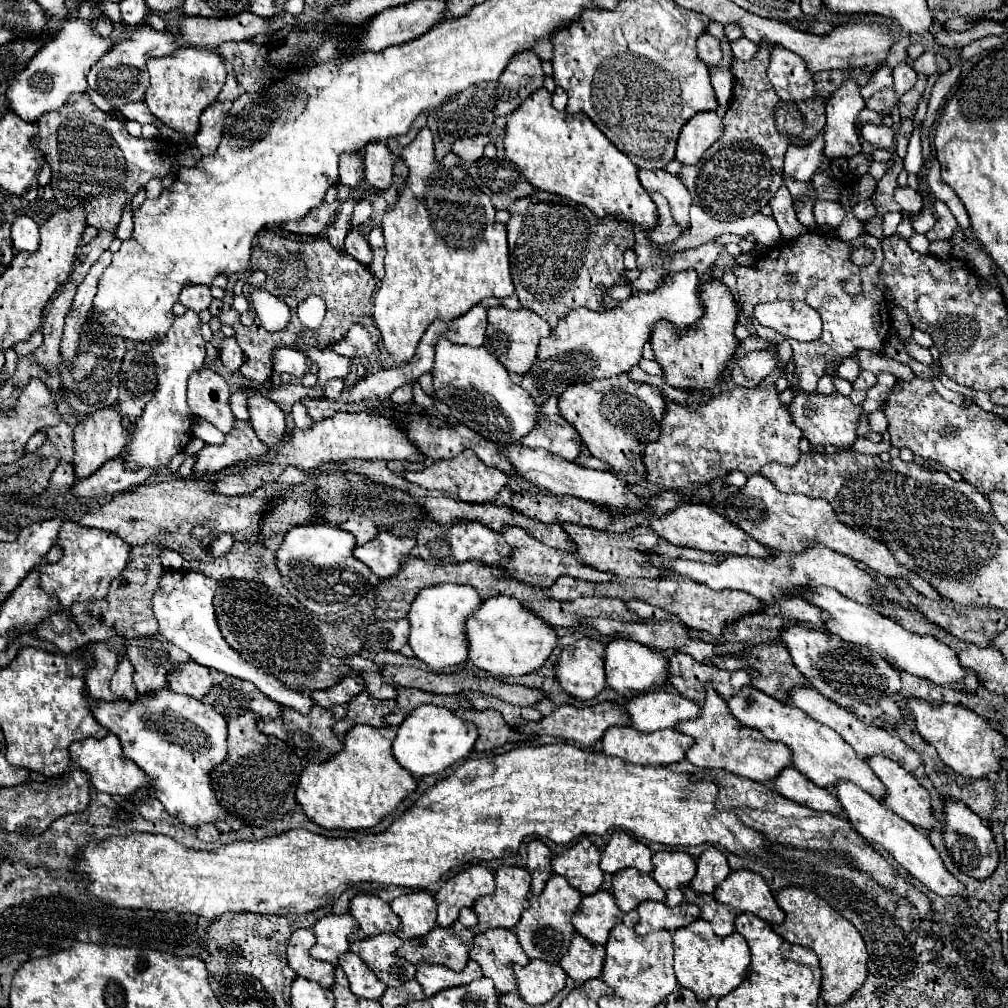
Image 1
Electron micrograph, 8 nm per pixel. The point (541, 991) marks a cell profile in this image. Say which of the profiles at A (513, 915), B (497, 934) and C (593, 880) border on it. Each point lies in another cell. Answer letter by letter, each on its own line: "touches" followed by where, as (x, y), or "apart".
A: apart
B: touches (515, 974)
C: apart

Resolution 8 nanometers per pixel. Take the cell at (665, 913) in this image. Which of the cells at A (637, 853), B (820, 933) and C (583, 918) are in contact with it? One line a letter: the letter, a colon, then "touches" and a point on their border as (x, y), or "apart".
A: apart
B: apart
C: touches (638, 917)

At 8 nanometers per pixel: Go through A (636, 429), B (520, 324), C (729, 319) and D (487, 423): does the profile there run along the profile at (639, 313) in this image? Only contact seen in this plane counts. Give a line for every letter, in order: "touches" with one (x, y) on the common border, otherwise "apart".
A: touches (592, 381)
B: touches (537, 352)
C: touches (690, 325)
D: touches (530, 395)

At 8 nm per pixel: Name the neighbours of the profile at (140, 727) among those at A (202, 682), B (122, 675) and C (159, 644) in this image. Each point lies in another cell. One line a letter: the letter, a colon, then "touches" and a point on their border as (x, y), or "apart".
A: touches (185, 694)
B: touches (128, 701)
C: touches (153, 691)

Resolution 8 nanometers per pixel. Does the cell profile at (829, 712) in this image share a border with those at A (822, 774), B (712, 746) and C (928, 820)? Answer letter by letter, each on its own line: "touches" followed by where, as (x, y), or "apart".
A: touches (829, 727)
B: apart
C: touches (893, 761)

